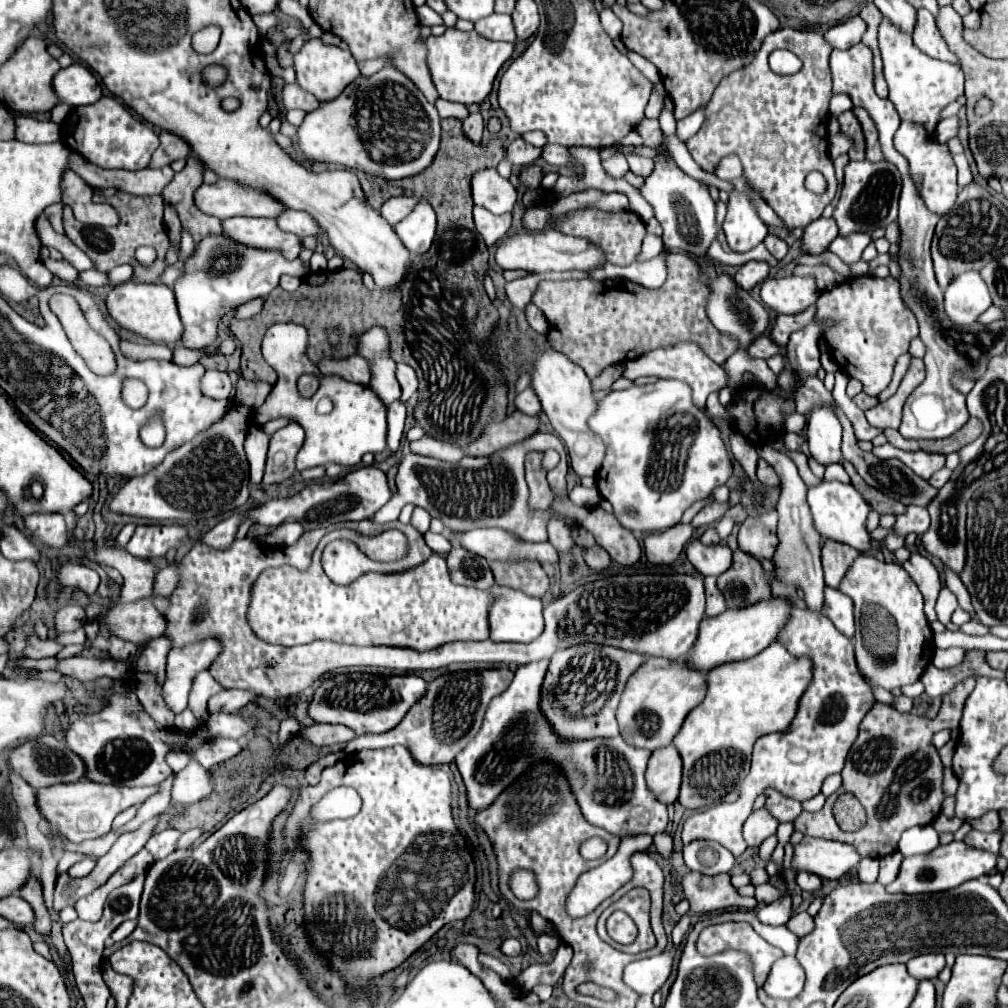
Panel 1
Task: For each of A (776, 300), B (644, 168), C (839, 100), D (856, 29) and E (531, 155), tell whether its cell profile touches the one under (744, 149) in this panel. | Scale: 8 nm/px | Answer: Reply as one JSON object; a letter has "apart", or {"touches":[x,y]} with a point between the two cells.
{"A":"apart","B":"apart","C":{"touches":[828,106]},"D":{"touches":[827,40]},"E":"apart"}

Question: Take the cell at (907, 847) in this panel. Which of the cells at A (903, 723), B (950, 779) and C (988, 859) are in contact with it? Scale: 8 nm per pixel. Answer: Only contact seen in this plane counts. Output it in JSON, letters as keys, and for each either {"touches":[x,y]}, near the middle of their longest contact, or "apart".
{"A":{"touches":[910,828]},"B":"apart","C":{"touches":[921,853]}}

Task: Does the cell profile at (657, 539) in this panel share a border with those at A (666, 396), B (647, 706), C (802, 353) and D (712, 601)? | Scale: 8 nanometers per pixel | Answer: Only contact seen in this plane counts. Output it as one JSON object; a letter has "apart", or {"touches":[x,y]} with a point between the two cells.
{"A":{"touches":[662,530]},"B":"apart","C":"apart","D":"apart"}

